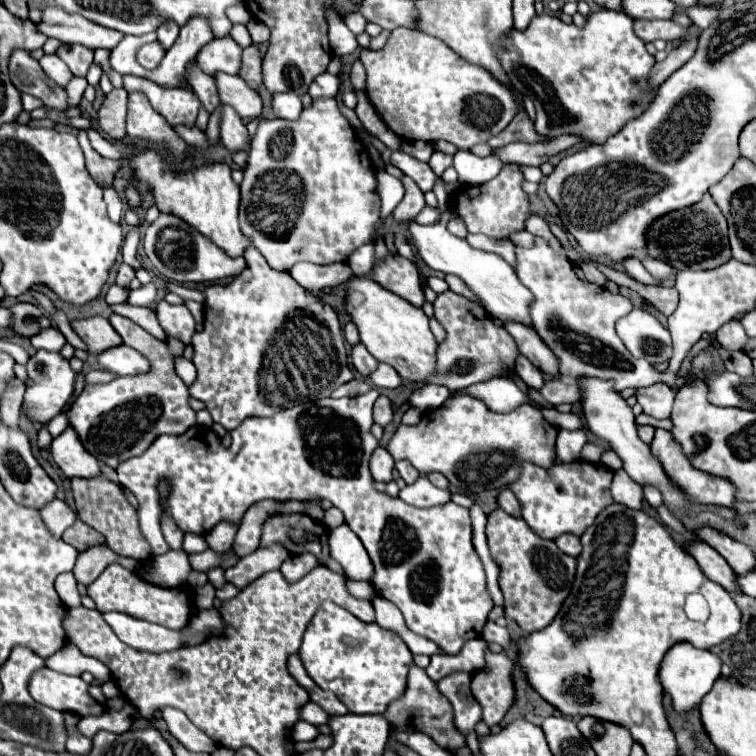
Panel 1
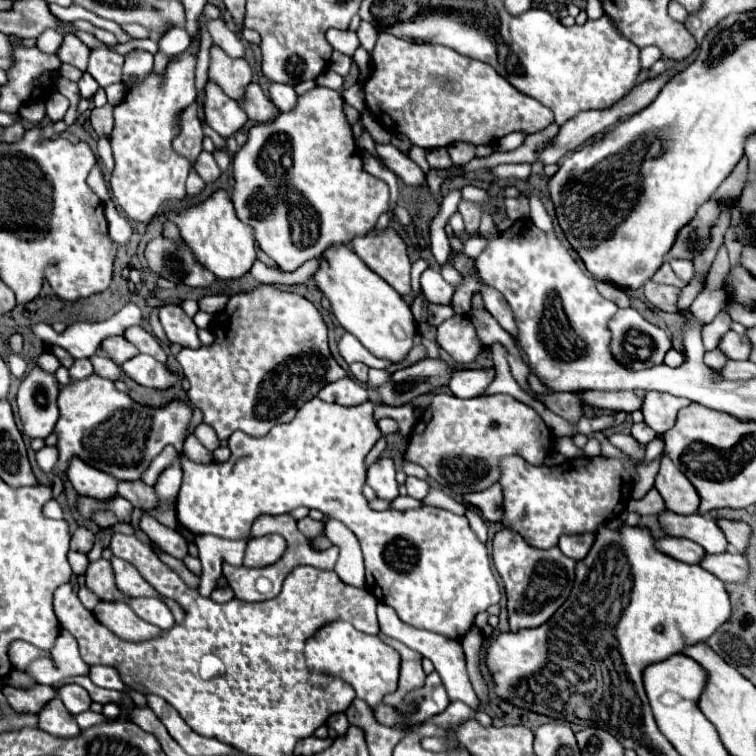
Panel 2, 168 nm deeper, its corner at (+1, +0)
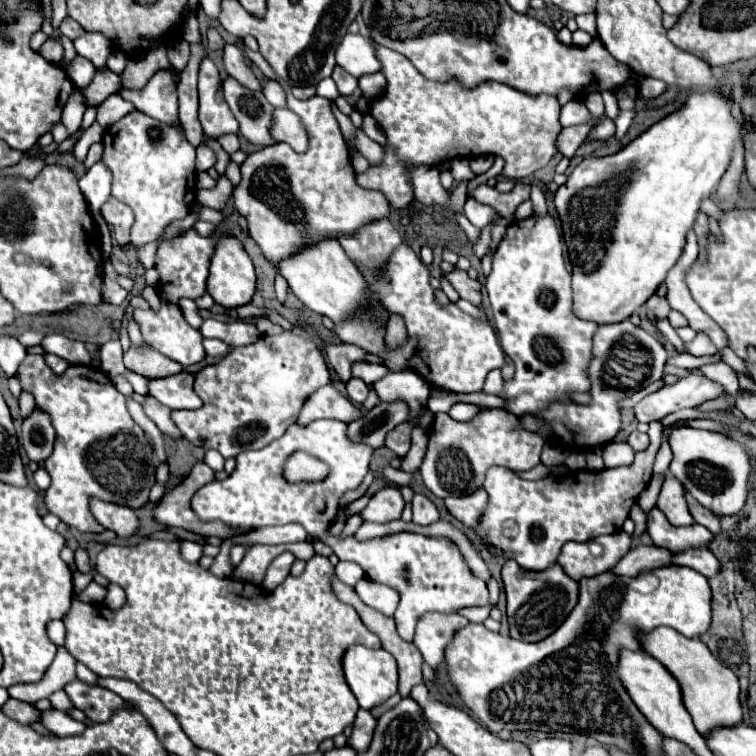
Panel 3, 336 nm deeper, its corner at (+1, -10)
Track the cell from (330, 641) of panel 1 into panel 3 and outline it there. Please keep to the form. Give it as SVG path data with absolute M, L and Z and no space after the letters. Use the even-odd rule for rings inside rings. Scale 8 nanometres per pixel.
M358 644L350 646L342 656L342 670L344 670L346 684L350 686L360 708L364 708L364 710L370 710L372 706L380 704L380 702L386 702L398 690L396 660L386 650L370 650L370 648L358 646Z

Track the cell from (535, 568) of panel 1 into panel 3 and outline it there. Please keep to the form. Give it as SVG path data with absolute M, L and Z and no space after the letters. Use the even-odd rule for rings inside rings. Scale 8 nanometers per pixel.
M508 560L502 566L502 580L506 590L506 613L510 622L510 636L522 642L538 642L550 636L572 612L578 602L578 582L572 580L560 564L552 564L548 570L532 572Z

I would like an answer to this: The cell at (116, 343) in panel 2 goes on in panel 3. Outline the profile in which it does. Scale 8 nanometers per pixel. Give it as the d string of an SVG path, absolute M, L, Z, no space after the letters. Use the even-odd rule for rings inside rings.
M152 348L126 350L124 352L124 366L136 374L146 376L146 378L164 378L164 376L178 374L184 370L178 362L174 362L172 358L166 358L164 354L160 354Z

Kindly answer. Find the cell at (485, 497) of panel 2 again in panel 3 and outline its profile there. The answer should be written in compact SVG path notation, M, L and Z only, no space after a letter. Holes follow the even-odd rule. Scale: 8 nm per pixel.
M476 490L474 494L470 496L464 496L464 498L446 498L446 508L450 510L452 516L456 516L462 524L470 526L470 528L476 528L480 524L480 518L488 506L488 494L486 490Z

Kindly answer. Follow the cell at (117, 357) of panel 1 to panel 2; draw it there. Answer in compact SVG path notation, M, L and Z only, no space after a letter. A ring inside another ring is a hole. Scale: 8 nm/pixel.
M138 354L134 360L124 362L124 374L130 376L140 386L168 390L178 382L178 376L166 368L166 364L154 360L148 354Z

